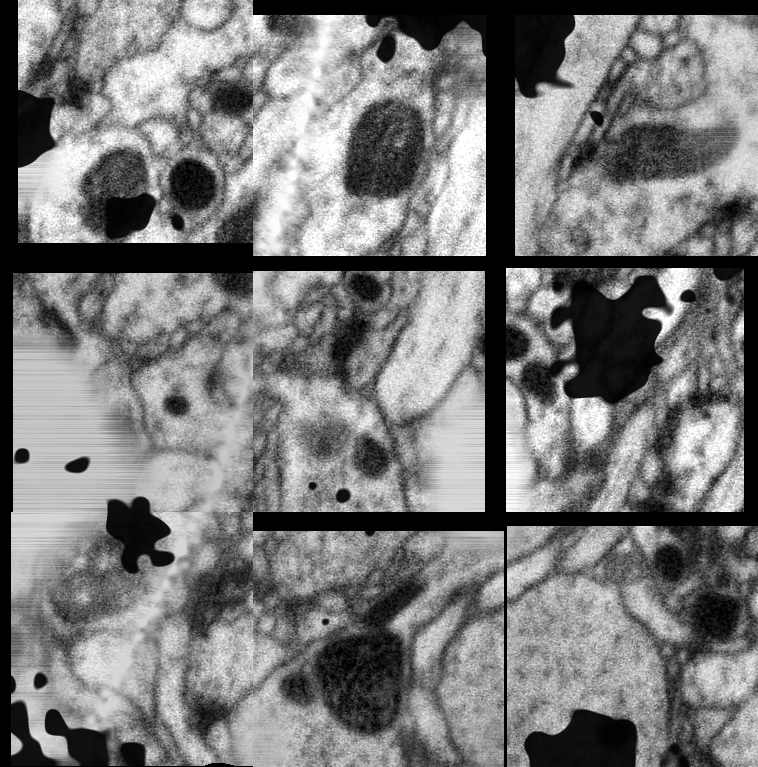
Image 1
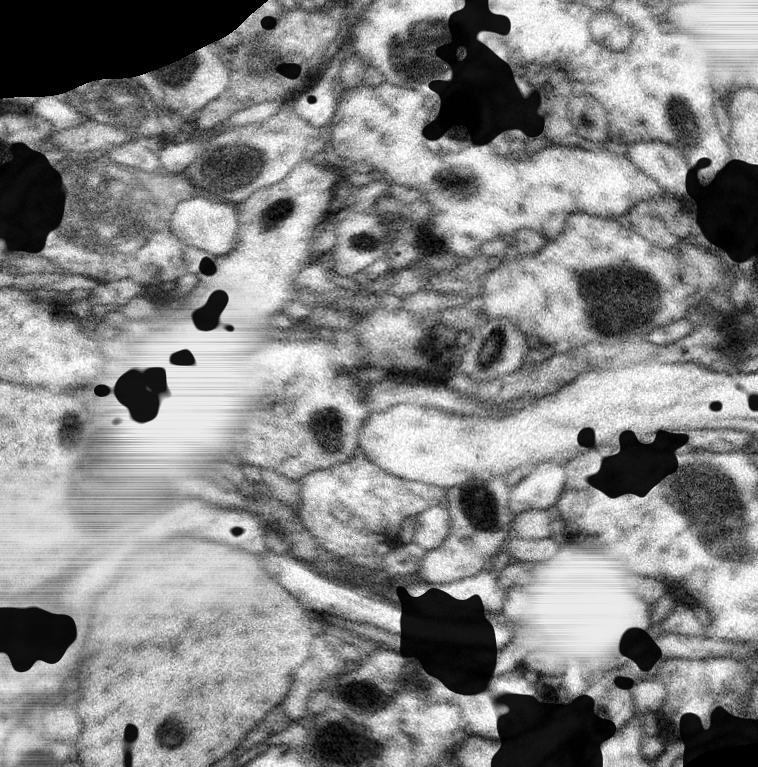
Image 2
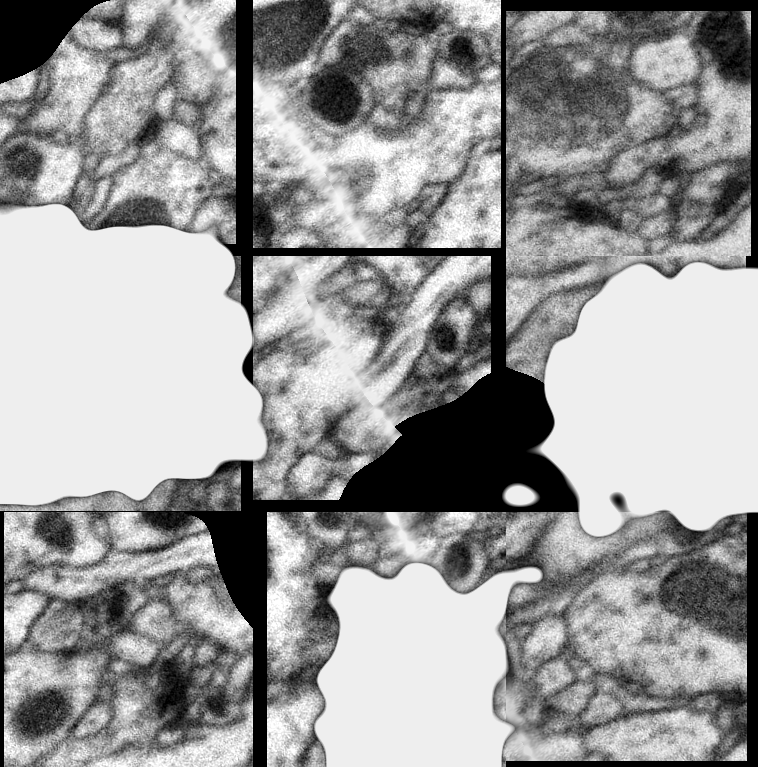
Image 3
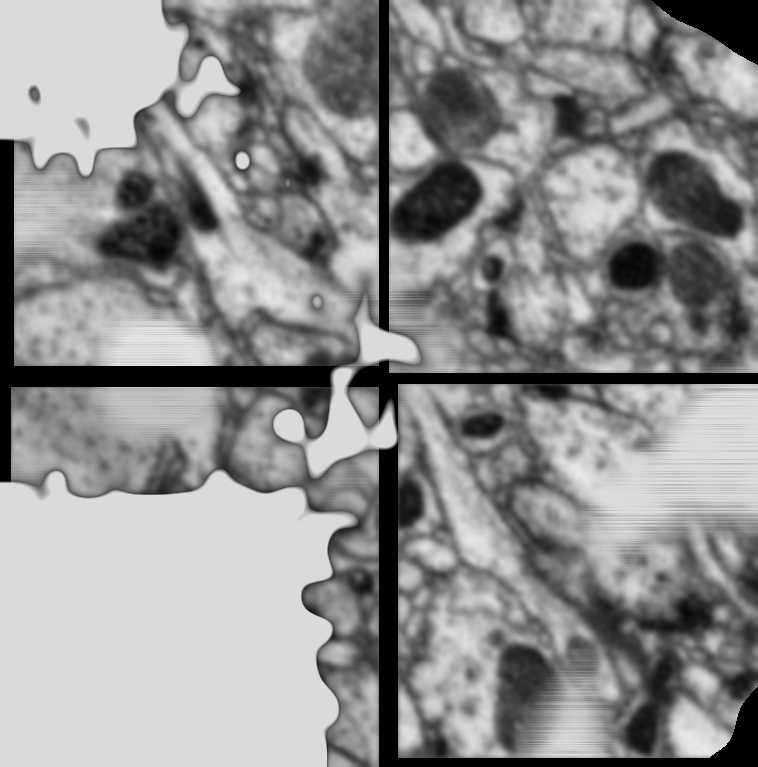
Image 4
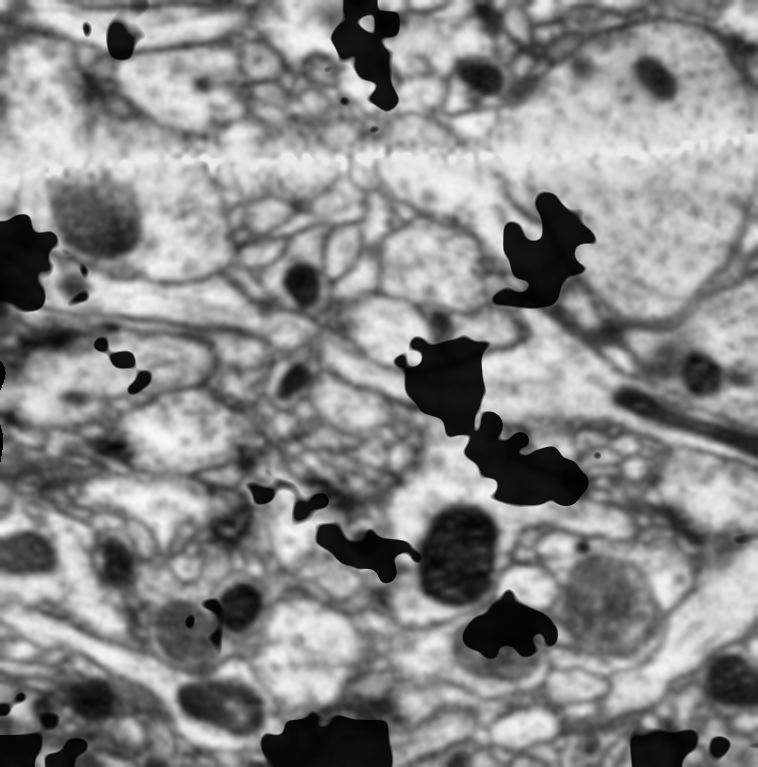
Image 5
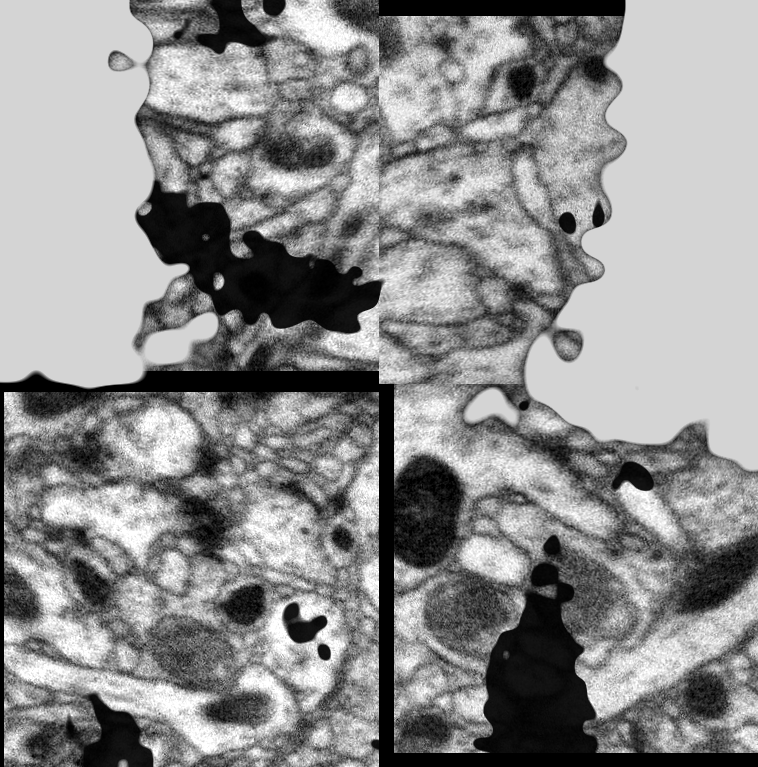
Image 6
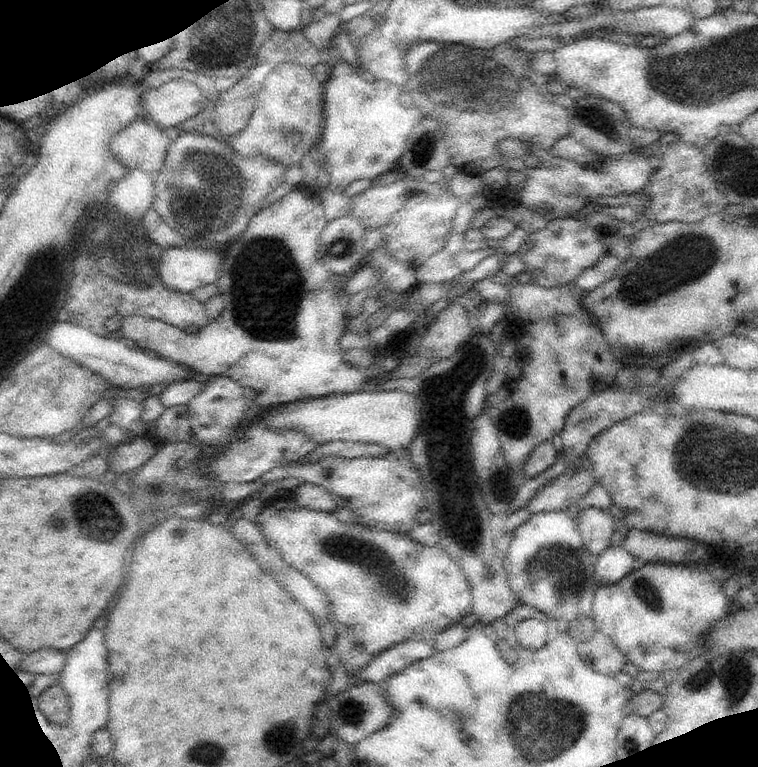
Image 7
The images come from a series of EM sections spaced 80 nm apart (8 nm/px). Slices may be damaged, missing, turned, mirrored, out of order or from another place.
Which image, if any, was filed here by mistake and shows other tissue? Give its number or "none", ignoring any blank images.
none

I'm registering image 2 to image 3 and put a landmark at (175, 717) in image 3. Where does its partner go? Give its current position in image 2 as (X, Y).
(739, 360)

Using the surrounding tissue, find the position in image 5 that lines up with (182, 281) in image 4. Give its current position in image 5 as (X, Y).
(611, 339)

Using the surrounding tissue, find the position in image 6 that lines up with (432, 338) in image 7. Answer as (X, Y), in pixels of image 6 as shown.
(297, 410)

